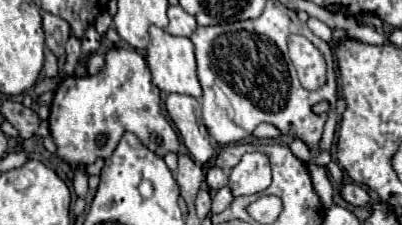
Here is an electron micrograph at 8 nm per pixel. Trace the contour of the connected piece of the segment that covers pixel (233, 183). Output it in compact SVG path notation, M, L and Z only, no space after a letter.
M261 152L245 154L229 174L229 188L233 196L259 194L271 184L271 168L267 156Z

